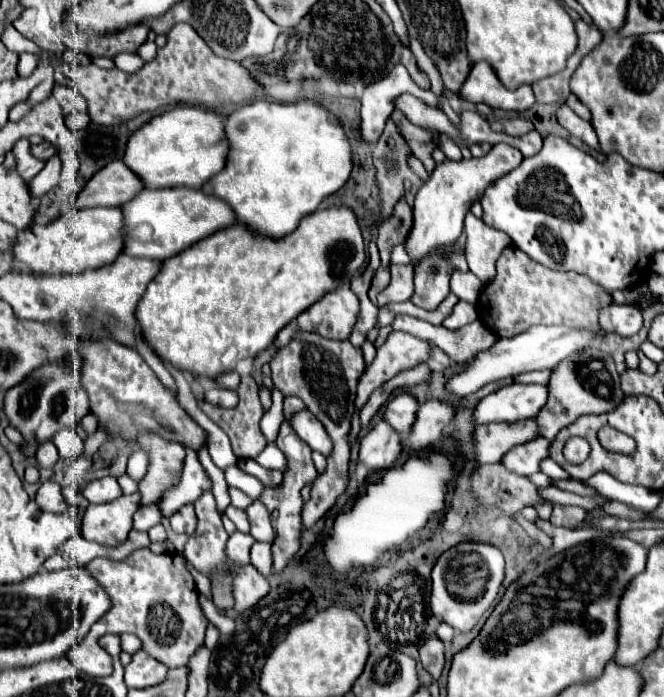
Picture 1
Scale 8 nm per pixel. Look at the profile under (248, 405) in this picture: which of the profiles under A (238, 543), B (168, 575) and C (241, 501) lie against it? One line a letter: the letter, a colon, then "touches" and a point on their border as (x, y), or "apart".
A: apart
B: apart
C: apart

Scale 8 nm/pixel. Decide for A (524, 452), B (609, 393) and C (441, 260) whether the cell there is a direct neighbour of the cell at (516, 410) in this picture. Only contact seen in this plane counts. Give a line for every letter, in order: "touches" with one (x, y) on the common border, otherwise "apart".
A: apart
B: touches (545, 402)
C: apart

